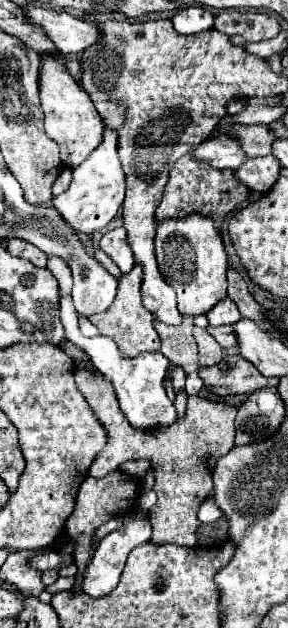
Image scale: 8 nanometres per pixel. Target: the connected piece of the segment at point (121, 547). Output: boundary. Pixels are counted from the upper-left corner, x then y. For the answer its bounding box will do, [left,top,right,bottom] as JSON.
[81,516,151,598]

